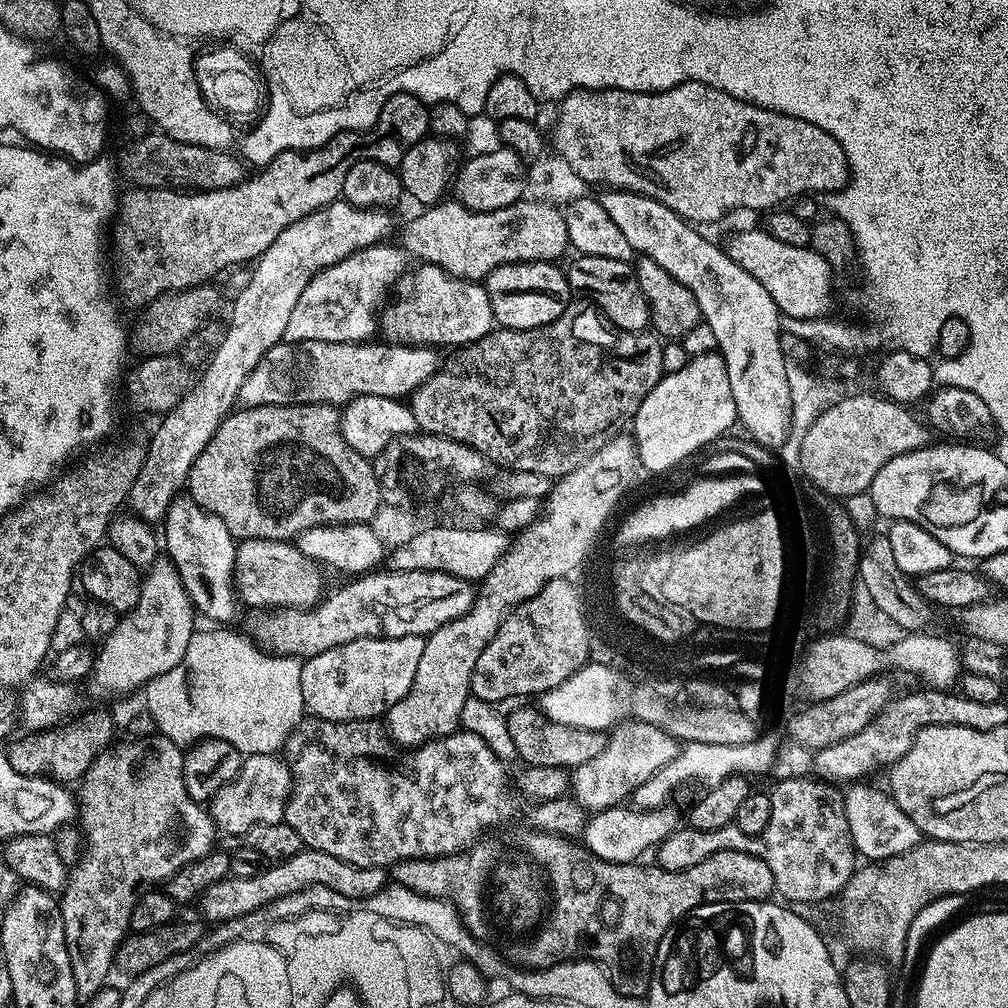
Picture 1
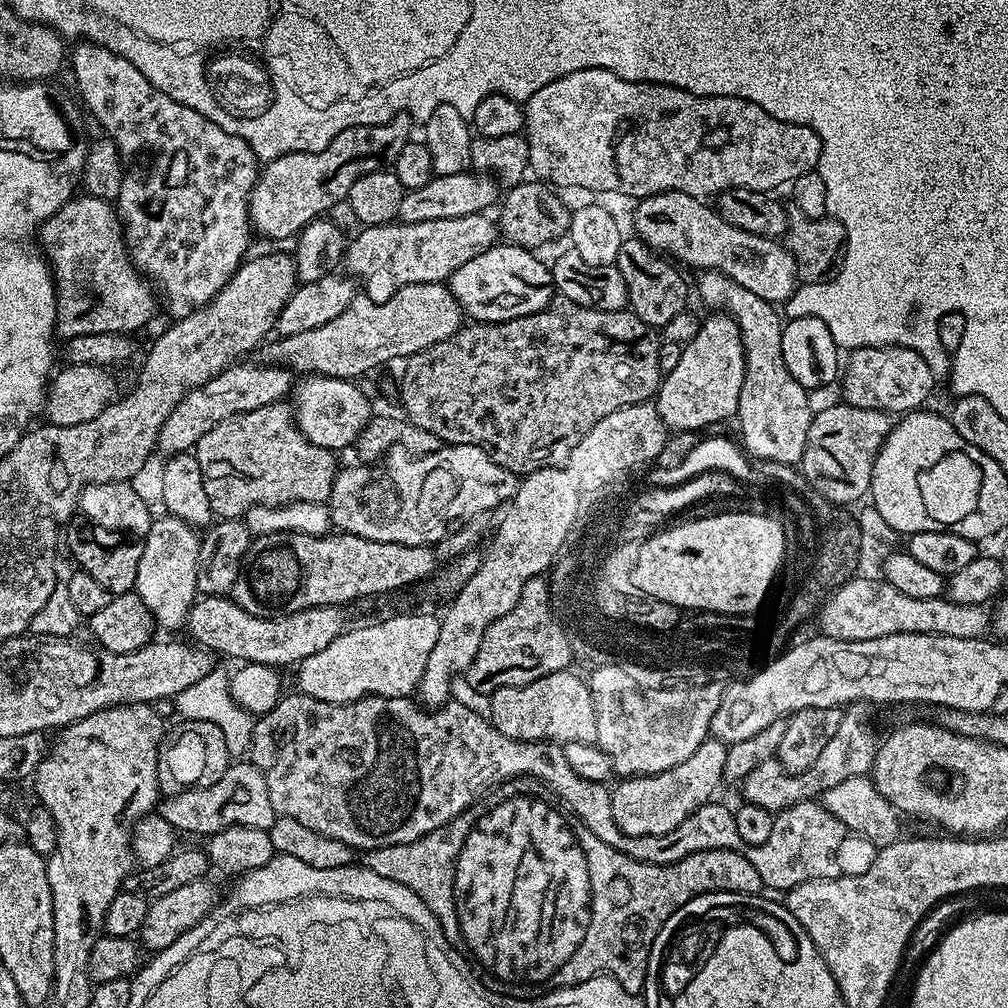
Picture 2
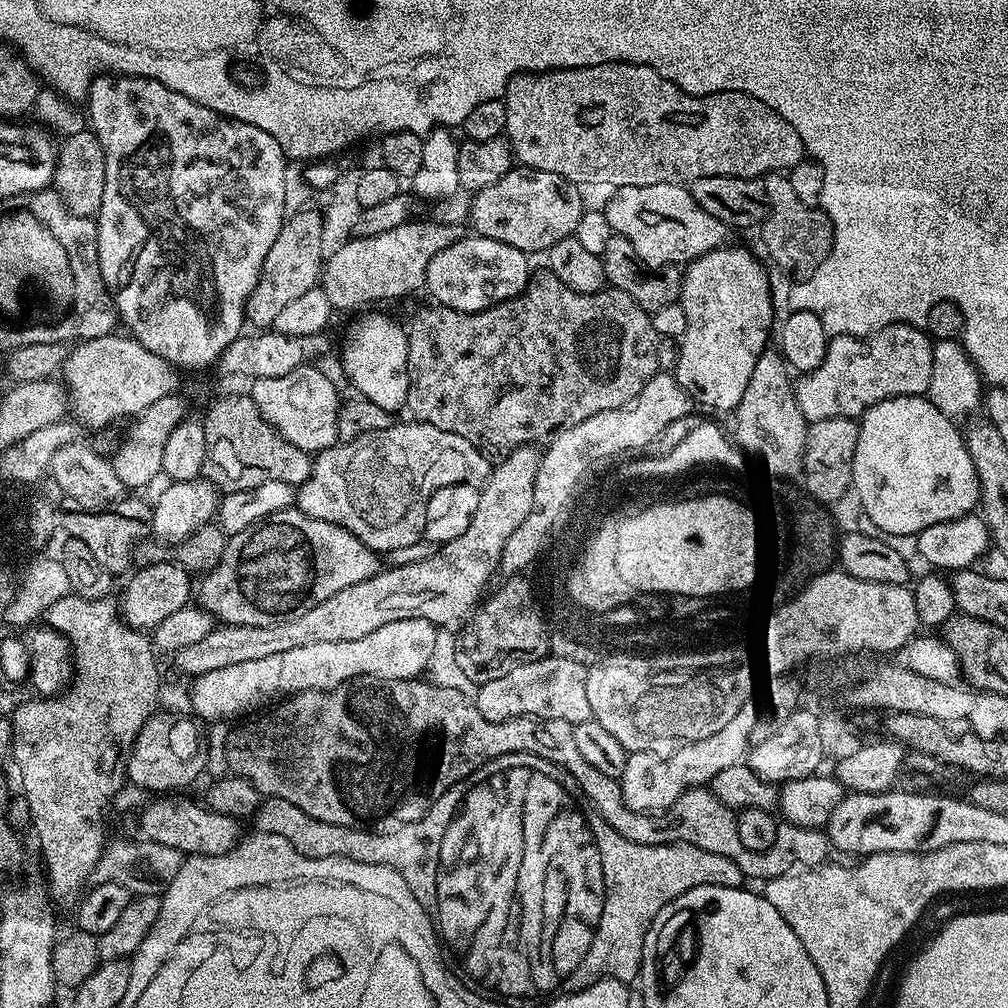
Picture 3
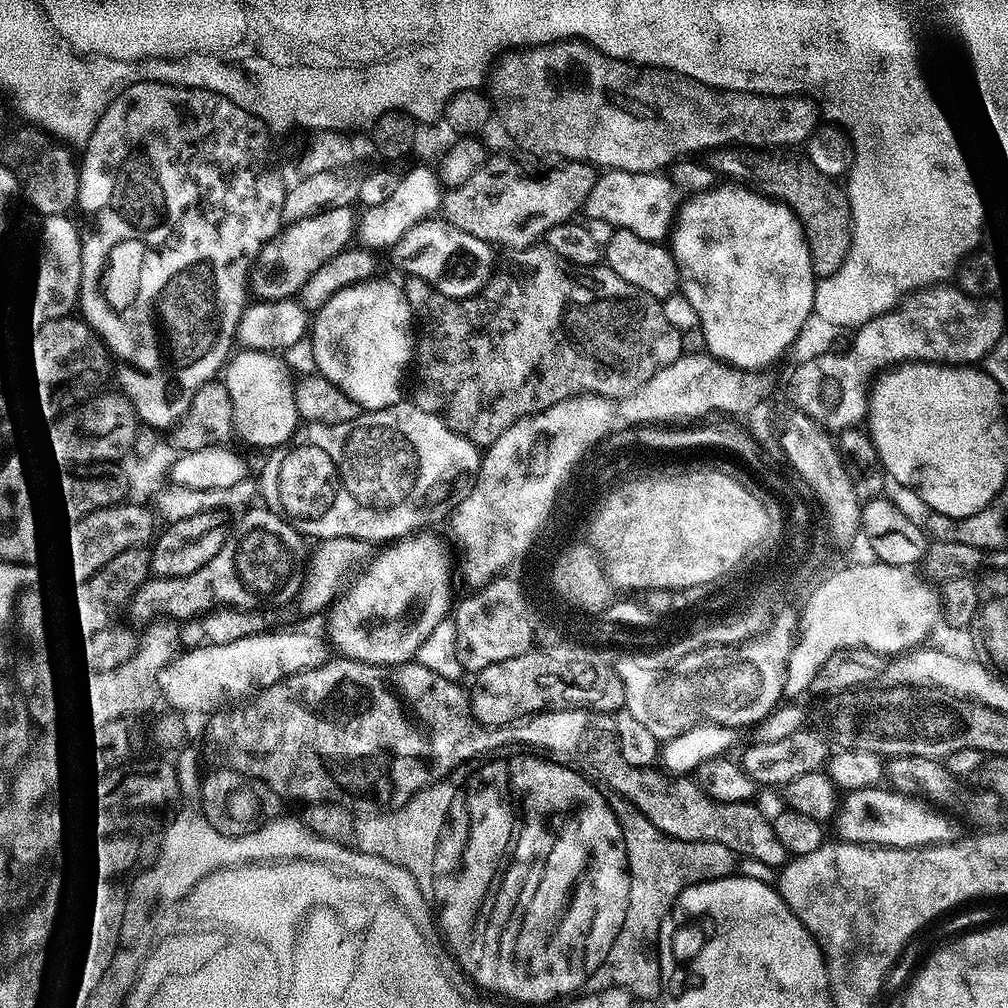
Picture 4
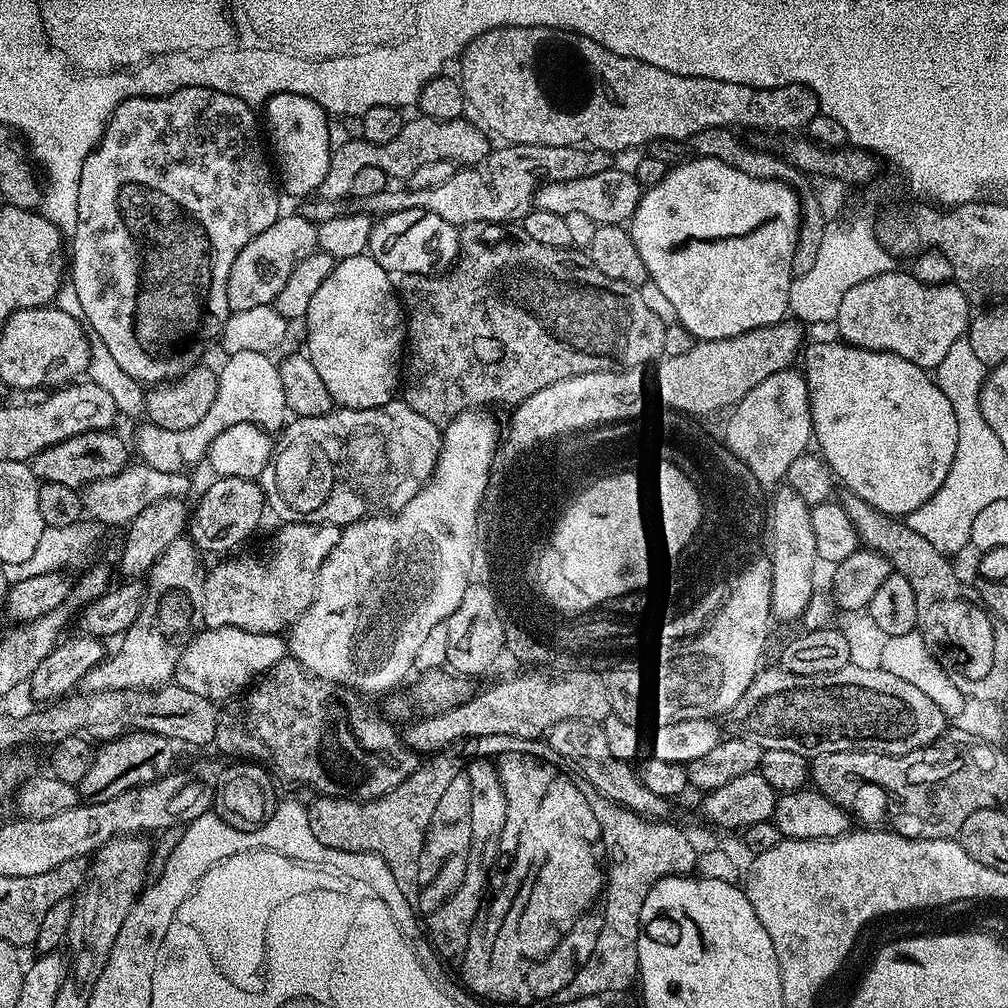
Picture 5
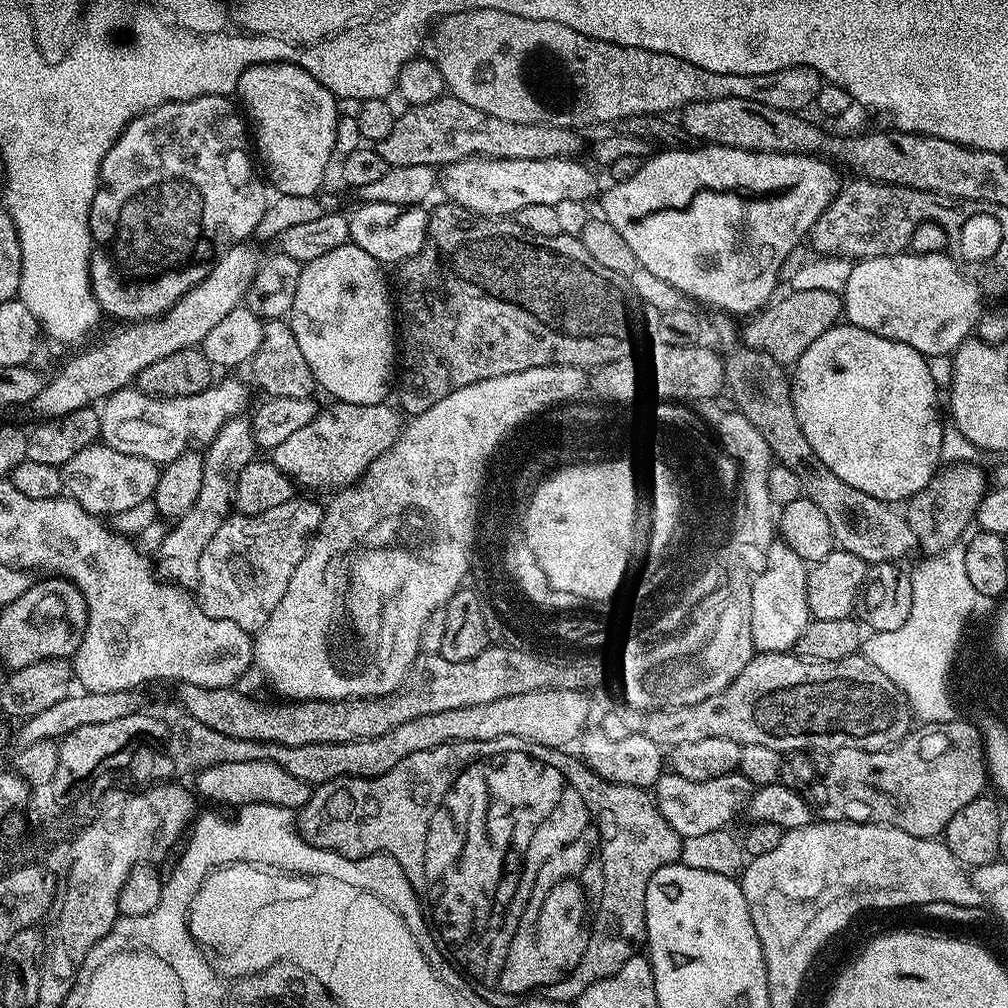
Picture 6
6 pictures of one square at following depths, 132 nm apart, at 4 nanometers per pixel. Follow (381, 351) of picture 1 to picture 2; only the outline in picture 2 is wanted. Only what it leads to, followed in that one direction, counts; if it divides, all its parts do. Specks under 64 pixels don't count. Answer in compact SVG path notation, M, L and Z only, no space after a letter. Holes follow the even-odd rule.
M237 362L231 368L211 376L205 384L190 390L182 398L182 402L178 402L174 410L170 410L166 422L160 428L158 441L159 451L164 451L165 457L171 458L179 453L195 449L196 443L206 434L210 434L210 430L214 430L218 422L226 422L226 418L246 414L262 406L279 404L293 391L292 369L267 362L244 363L248 362Z

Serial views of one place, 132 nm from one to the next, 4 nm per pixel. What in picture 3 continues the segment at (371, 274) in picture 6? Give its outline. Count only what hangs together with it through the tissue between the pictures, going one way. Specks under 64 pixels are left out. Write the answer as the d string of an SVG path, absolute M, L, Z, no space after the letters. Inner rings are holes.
M368 310L363 313L364 317L360 316L357 318L356 322L353 324L352 329L348 332L348 337L344 340L344 349L340 352L340 364L344 367L344 372L348 375L348 380L357 388L359 395L363 399L374 402L374 406L382 406L382 410L391 412L393 414L399 413L399 408L403 409L408 403L408 334L405 327L399 324L396 320L391 320L388 316L383 316L380 310Z

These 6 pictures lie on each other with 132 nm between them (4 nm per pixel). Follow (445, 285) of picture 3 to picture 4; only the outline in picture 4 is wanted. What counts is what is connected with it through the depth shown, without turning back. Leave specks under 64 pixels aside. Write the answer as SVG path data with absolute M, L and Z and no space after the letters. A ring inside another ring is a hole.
M429 218L410 226L410 230L406 230L406 234L402 234L402 238L398 238L398 242L390 249L390 255L396 259L397 266L404 274L422 278L422 282L455 300L465 300L467 296L475 296L484 289L484 285L494 275L492 252L493 245L487 244L482 238L474 238L474 234L466 234L466 230L458 230L443 218Z

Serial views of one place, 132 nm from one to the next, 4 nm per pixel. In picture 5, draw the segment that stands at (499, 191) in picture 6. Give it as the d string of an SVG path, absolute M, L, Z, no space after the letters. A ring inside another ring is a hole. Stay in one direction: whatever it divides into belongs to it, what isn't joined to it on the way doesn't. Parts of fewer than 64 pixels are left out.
M619 166L602 170L586 178L574 178L562 182L545 182L536 190L535 207L550 210L550 214L583 213L598 224L627 225L642 195L642 185L631 171L623 172Z

